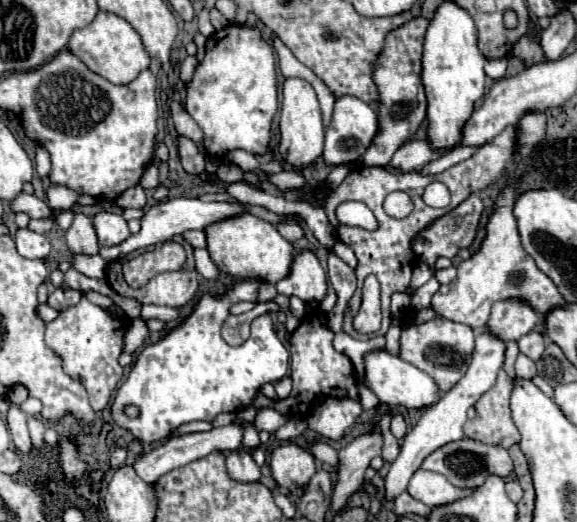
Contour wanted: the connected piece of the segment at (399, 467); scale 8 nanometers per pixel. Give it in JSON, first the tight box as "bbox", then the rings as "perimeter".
{"bbox":[385,332,505,498],"perimeter":[[[481,332],[479,336],[475,336],[475,350],[473,350],[473,358],[469,362],[469,368],[465,372],[465,376],[449,390],[445,392],[445,396],[429,406],[421,420],[415,424],[415,428],[405,436],[403,444],[401,444],[401,452],[397,456],[397,460],[391,464],[391,470],[389,474],[385,476],[385,496],[387,498],[395,498],[399,496],[401,492],[405,492],[411,476],[415,470],[421,468],[423,460],[437,448],[449,444],[449,442],[455,442],[455,440],[461,440],[465,438],[463,434],[463,424],[467,420],[467,410],[487,392],[495,386],[495,380],[497,380],[497,372],[499,368],[503,366],[503,360],[505,360],[505,344],[501,340],[497,340],[495,336],[491,334],[485,334]]]}

